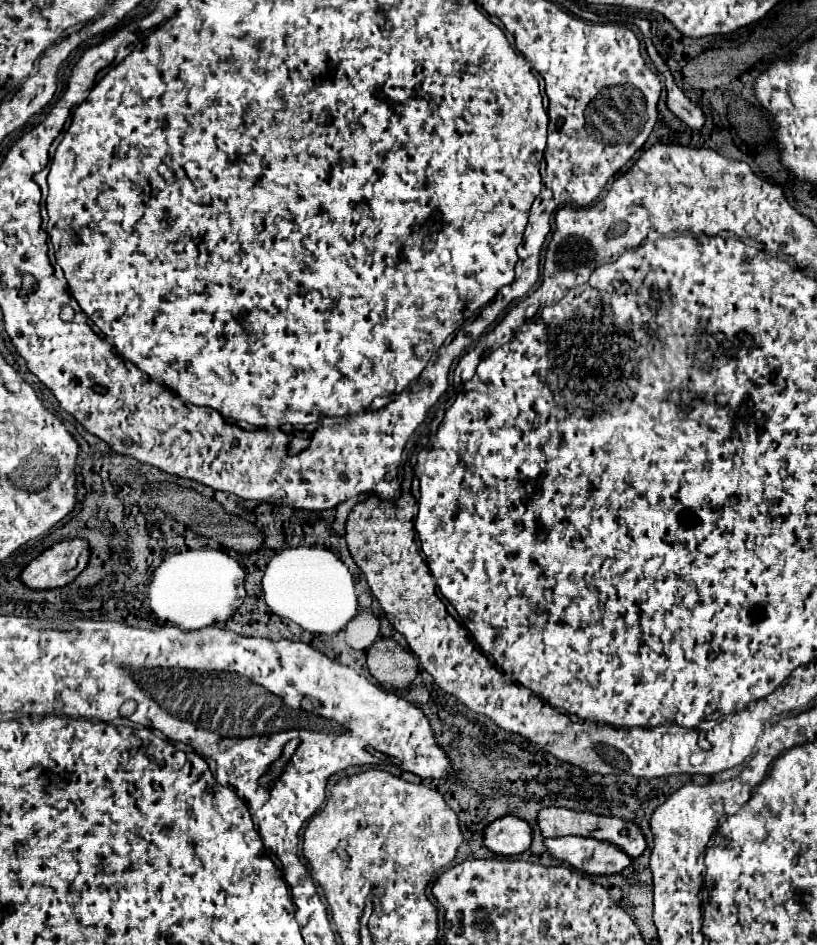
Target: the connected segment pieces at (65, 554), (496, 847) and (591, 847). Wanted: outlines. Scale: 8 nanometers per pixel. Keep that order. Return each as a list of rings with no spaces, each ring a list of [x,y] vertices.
[[[63,540],[33,558],[19,574],[19,580],[31,590],[49,590],[73,582],[89,560],[85,540]]]
[[[503,816],[487,824],[483,830],[483,844],[499,856],[515,856],[529,848],[531,828],[517,816]]]
[[[565,836],[545,838],[545,848],[551,856],[585,874],[615,874],[631,864],[631,858],[617,846],[593,838]]]

